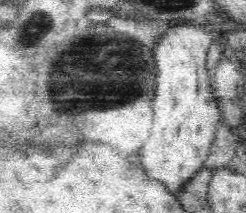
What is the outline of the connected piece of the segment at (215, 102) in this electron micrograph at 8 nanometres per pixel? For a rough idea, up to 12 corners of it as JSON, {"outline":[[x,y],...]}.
{"outline":[[180,26],[154,50],[155,118],[137,149],[180,195],[229,126],[215,32]]}

